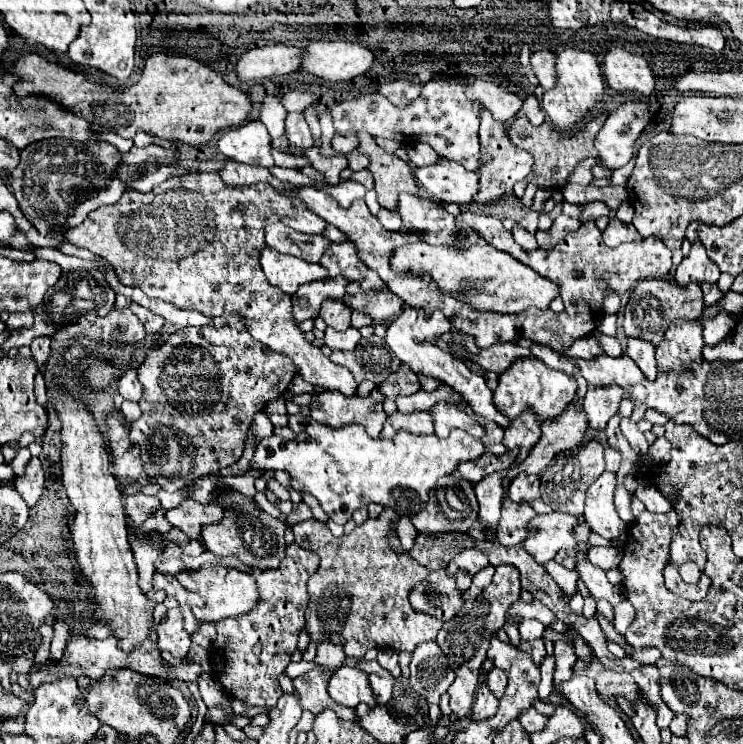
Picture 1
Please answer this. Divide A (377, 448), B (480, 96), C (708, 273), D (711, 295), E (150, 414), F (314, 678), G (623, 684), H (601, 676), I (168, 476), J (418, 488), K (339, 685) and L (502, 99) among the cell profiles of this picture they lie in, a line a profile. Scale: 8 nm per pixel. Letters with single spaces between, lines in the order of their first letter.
A J
B L
C
D
E I
F
G H
K

